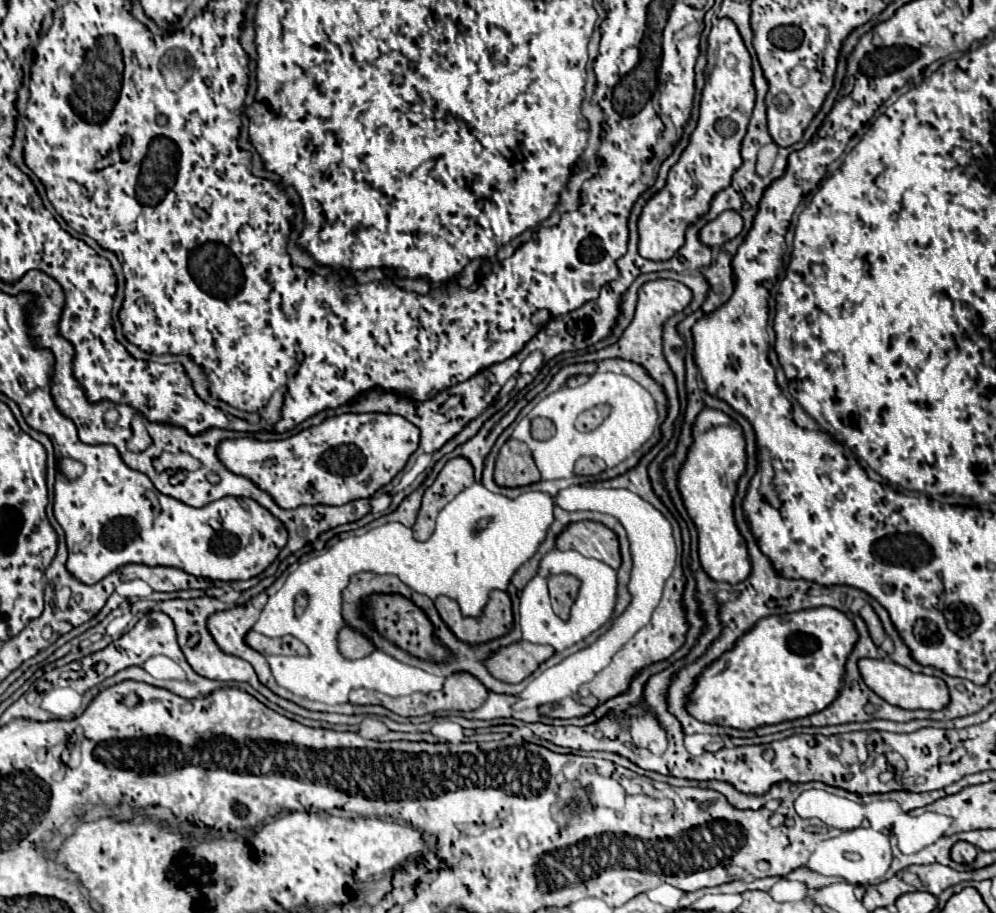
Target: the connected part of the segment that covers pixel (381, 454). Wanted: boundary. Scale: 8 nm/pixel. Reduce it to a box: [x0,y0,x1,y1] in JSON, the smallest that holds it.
[218,413,420,509]

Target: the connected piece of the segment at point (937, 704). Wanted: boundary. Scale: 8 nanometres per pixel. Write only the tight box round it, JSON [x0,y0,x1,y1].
[858,659,950,711]

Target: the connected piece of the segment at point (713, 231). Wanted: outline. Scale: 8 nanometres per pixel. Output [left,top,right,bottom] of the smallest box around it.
[700,211,744,247]

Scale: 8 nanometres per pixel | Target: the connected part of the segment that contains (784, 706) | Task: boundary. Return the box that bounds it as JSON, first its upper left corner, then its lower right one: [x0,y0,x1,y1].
[688,607,858,731]

